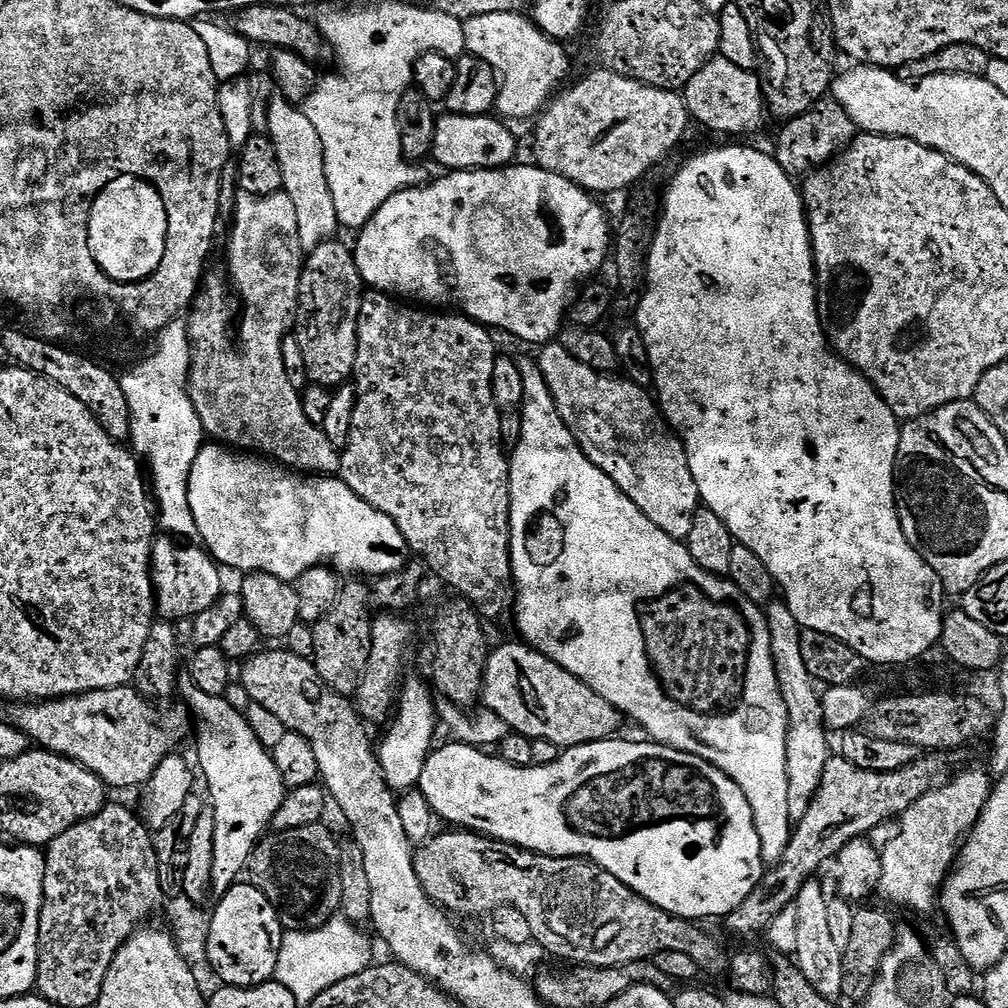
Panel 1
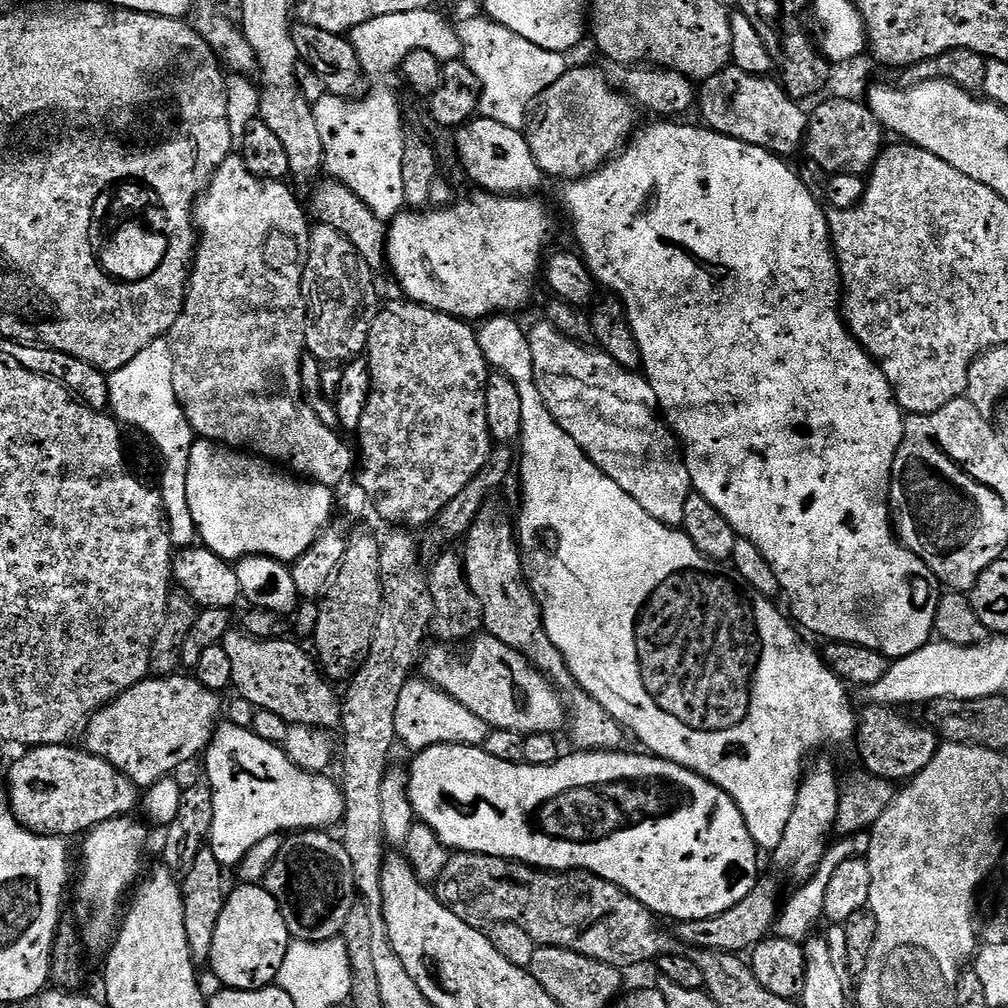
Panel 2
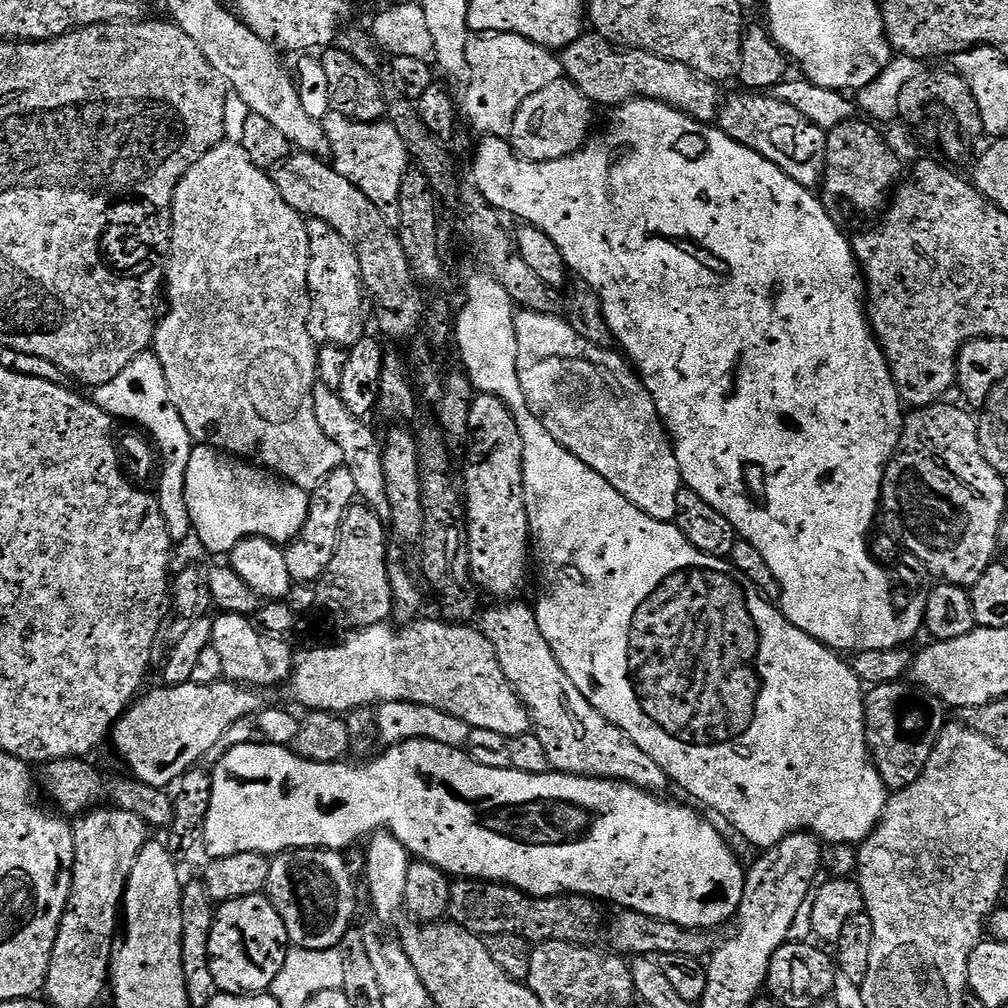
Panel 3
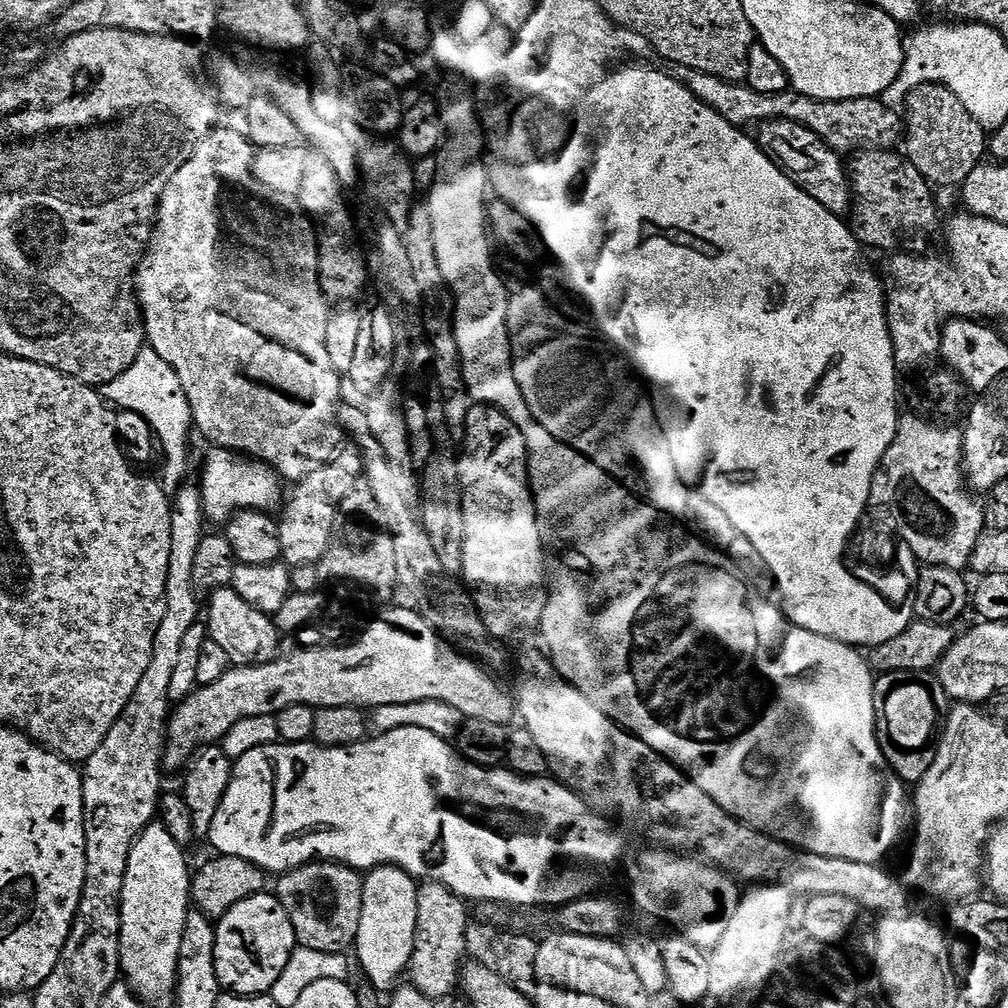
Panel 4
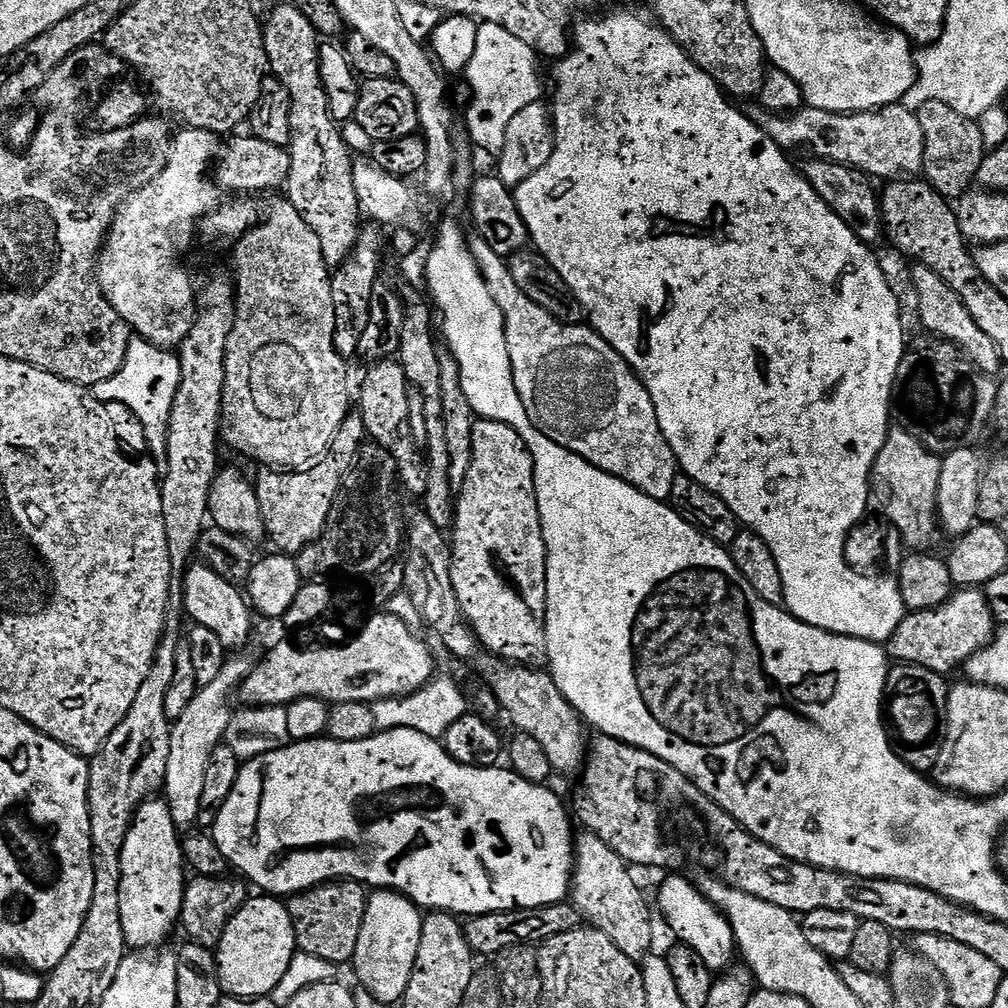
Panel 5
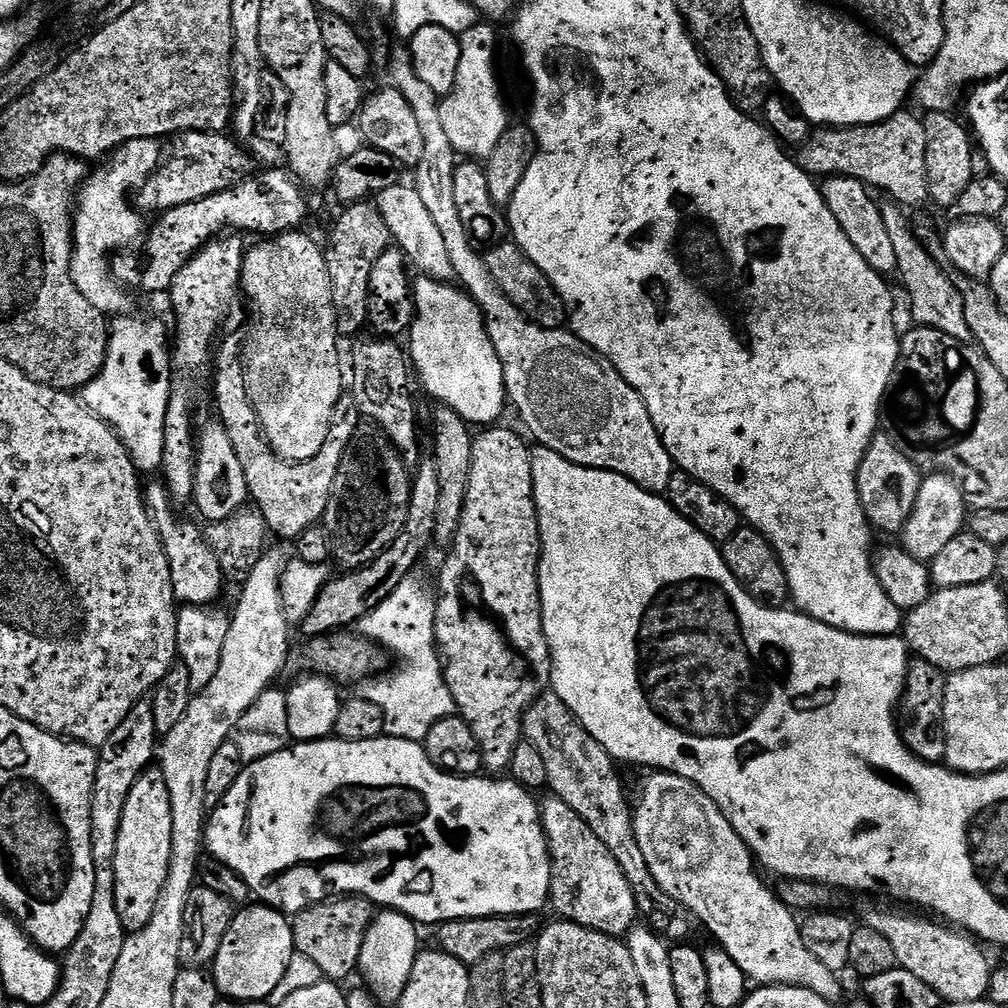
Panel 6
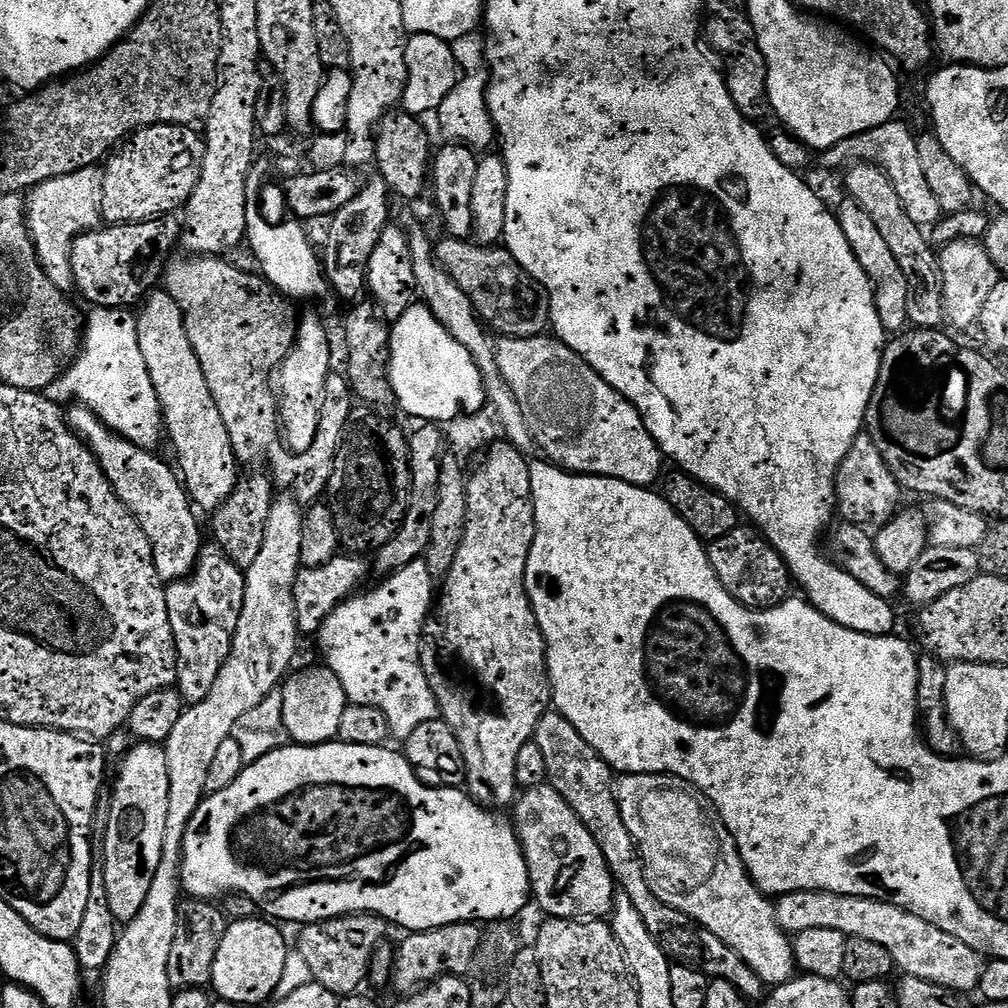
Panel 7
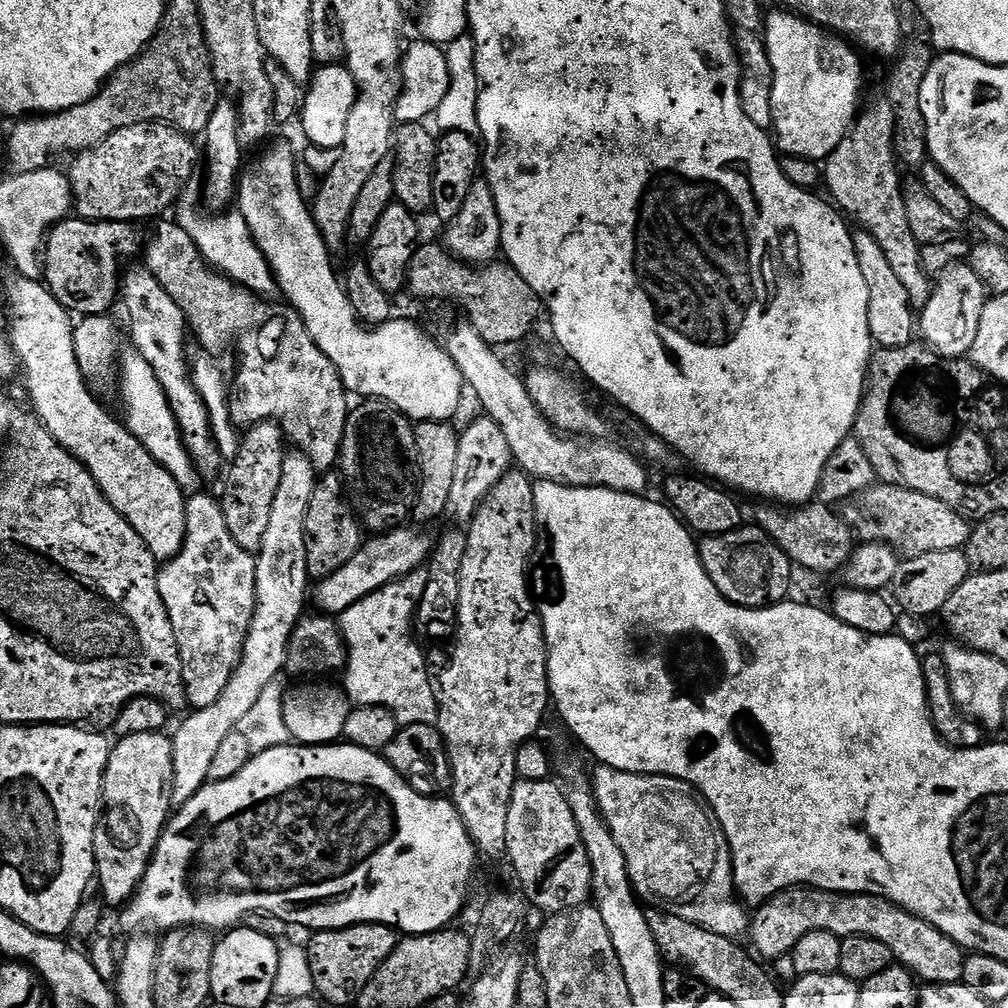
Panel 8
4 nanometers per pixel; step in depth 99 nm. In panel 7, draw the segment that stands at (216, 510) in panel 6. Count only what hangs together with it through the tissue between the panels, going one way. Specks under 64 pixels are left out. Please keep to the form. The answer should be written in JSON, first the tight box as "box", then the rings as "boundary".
{"box":[136,290,242,514],"boundary":[[[153,290],[144,297],[139,308],[136,328],[140,331],[142,358],[146,362],[148,383],[155,399],[160,402],[166,436],[168,432],[172,448],[176,451],[179,475],[193,505],[212,514],[234,493],[236,481],[242,475],[230,446],[230,434],[226,434],[222,414],[218,414],[218,406],[214,406],[214,394],[210,394],[210,386],[206,386],[202,362],[198,362],[194,346],[190,346],[178,302],[174,302],[168,292]]]}

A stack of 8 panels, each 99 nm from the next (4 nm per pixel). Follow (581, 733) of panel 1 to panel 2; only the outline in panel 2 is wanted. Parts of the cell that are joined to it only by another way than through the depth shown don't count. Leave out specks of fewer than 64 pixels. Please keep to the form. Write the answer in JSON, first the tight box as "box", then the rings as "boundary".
{"box":[422,634,566,734],"boundary":[[[480,634],[467,645],[468,653],[459,656],[456,650],[448,646],[429,647],[422,656],[422,676],[436,688],[456,699],[467,710],[478,716],[489,729],[502,731],[516,731],[523,734],[547,732],[559,733],[559,728],[566,724],[566,709],[561,696],[557,692],[552,681],[532,667],[527,658],[510,650],[498,638],[487,634]]]}

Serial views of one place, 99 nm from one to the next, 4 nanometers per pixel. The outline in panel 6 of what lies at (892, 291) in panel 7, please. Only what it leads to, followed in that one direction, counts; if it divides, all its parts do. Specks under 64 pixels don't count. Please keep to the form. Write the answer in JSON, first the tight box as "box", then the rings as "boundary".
{"box":[820,176,897,276],"boundary":[[[835,176],[827,177],[820,189],[829,212],[842,227],[843,233],[849,238],[858,254],[861,254],[867,264],[880,275],[888,276],[895,273],[897,266],[895,244],[891,242],[890,234],[886,230],[883,211],[879,203],[876,204],[870,197],[872,194],[867,185],[847,176]]]}

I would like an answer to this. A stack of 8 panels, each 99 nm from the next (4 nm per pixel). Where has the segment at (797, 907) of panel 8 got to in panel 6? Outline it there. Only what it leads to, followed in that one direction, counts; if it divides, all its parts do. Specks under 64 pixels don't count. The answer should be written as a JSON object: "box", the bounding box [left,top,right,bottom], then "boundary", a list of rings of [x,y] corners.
{"box":[866,912,994,1006],"boundary":[[[872,912],[866,924],[878,930],[878,934],[890,942],[890,950],[894,950],[897,965],[910,970],[910,974],[915,974],[917,978],[922,978],[922,982],[926,982],[940,995],[941,1001],[948,1003],[949,1000],[953,1006],[959,1006],[964,1002],[978,1002],[987,997],[994,968],[988,965],[983,950],[979,948],[981,945],[967,935],[947,927],[939,928],[928,920],[899,916],[896,912]]]}

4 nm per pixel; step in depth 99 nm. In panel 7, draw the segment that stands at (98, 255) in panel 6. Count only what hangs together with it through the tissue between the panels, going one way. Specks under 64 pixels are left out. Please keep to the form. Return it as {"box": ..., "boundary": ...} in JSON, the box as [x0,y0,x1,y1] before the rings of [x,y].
{"box":[27,166,103,286],"boundary":[[[93,166],[42,182],[27,193],[28,235],[32,237],[40,267],[57,286],[69,283],[73,240],[83,232],[91,232],[101,227],[100,189],[103,187],[101,169]]]}

